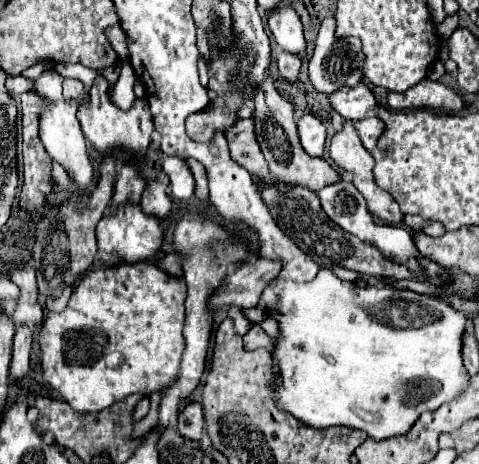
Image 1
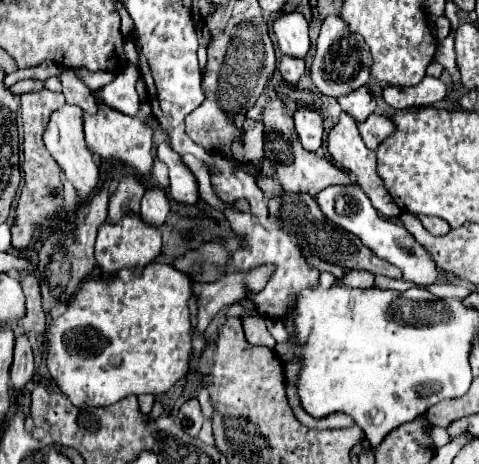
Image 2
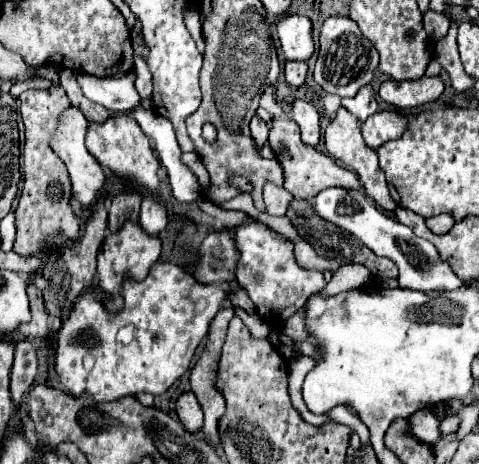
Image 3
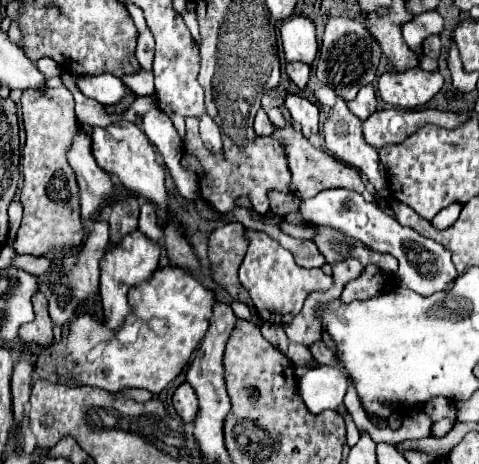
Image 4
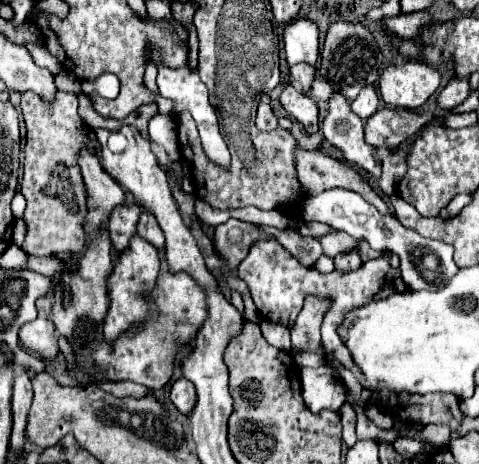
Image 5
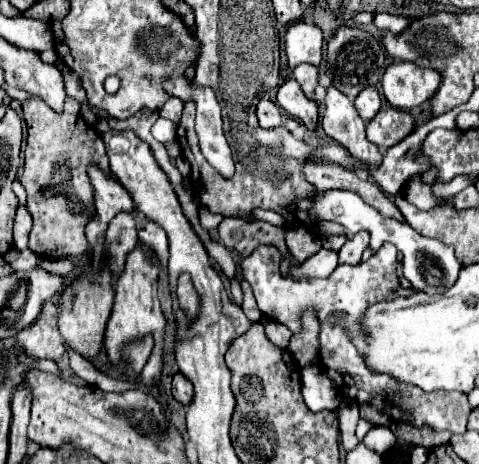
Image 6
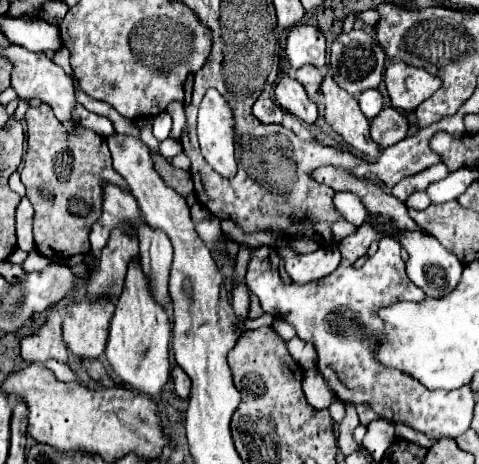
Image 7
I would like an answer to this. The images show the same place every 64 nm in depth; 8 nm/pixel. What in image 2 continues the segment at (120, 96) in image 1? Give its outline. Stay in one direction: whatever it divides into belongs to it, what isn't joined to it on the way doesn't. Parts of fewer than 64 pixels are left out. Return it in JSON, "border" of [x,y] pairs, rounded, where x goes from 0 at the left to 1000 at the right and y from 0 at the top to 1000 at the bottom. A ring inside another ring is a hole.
{"border":[[[267,138],[230,181],[209,190],[209,216],[259,246],[284,246],[292,228],[292,211],[284,196],[284,177],[292,168],[292,151],[284,138]]]}

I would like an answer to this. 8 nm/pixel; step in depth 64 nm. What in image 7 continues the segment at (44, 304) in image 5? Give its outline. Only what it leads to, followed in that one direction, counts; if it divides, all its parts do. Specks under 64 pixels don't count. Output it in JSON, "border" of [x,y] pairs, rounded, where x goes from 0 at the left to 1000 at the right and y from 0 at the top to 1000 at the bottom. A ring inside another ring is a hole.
{"border":[[[109,659],[100,668],[92,703],[79,716],[42,728],[42,754],[46,754],[50,776],[58,780],[96,780],[104,772],[121,780],[142,776],[142,750],[129,733],[125,690],[129,690],[125,672]]]}

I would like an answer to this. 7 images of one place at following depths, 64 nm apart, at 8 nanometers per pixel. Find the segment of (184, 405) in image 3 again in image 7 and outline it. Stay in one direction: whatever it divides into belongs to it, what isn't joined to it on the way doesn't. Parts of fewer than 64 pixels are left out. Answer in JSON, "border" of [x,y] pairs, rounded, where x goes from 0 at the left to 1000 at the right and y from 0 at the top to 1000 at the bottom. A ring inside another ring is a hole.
{"border":[[[367,789],[363,797],[359,797],[359,819],[363,819],[363,845],[376,853],[376,858],[392,858],[397,853],[397,815],[388,810],[388,802],[376,793],[376,789]]]}

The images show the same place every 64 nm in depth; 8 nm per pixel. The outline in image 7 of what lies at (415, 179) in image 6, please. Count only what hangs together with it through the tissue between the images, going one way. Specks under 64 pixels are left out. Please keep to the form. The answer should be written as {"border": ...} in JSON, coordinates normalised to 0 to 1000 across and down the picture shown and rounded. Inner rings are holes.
{"border":[[[860,414],[860,422],[852,422],[848,440],[856,448],[864,448],[864,453],[889,453],[902,435],[898,435],[898,427],[894,427],[889,414]]]}

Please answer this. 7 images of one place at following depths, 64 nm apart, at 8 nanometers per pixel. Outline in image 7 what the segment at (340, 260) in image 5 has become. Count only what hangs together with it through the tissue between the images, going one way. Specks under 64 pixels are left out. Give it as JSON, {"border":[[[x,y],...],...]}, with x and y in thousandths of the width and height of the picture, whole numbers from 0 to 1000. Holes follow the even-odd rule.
{"border":[[[768,483],[760,491],[747,491],[739,504],[731,504],[727,513],[718,513],[710,522],[710,547],[714,556],[722,556],[731,569],[739,569],[752,552],[764,547],[768,530],[785,517],[785,500],[777,500],[777,491],[768,491]]]}

